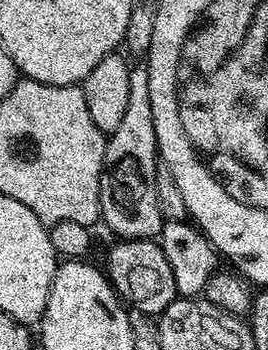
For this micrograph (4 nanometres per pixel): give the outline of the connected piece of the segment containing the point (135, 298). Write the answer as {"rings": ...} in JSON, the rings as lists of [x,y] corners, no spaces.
{"rings":[[[121,239],[108,251],[106,274],[117,296],[131,310],[158,317],[178,297],[174,285],[174,269],[166,261],[166,253],[156,239]]]}

